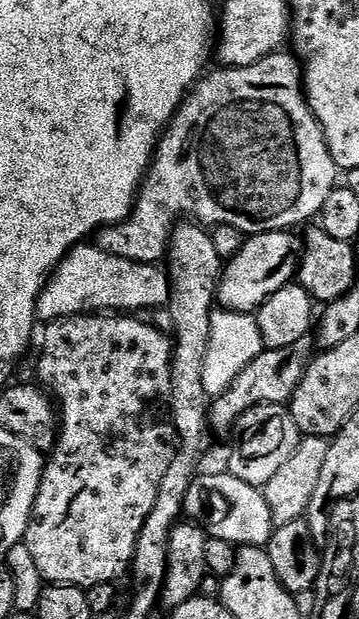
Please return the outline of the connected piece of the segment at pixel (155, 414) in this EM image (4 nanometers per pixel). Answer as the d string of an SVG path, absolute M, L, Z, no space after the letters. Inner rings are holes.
M88 314L85 316L71 316L67 320L52 320L46 325L47 328L43 332L43 353L39 356L39 377L37 377L38 383L42 385L44 389L56 401L59 400L63 403L63 412L61 408L61 423L58 425L57 443L50 453L49 459L46 461L43 469L43 477L41 478L41 486L39 487L39 493L35 499L35 505L31 511L31 521L27 527L27 535L25 542L29 546L29 554L33 554L33 562L37 562L37 570L41 570L44 581L48 585L52 584L68 584L74 588L89 589L98 584L115 584L118 581L118 576L126 577L128 575L131 559L135 556L135 547L137 546L137 538L141 534L141 530L145 526L145 518L149 518L149 510L153 510L153 502L157 502L157 490L161 490L161 482L165 478L165 474L169 471L169 466L173 462L175 457L175 449L177 447L177 437L175 434L175 421L171 419L171 409L169 407L171 403L171 357L173 355L173 340L170 335L167 336L159 328L154 328L151 324L146 324L145 321L139 320L143 318L136 318L131 314Z

